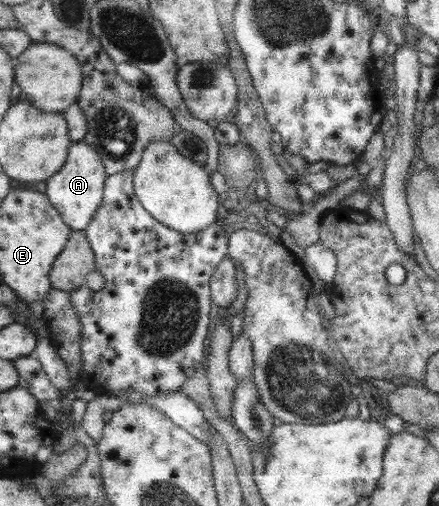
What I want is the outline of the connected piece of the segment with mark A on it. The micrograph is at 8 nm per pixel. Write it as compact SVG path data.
M74 142L67 164L46 181L45 192L63 220L73 229L85 231L104 203L105 186L109 175L103 158L95 147L85 142Z

